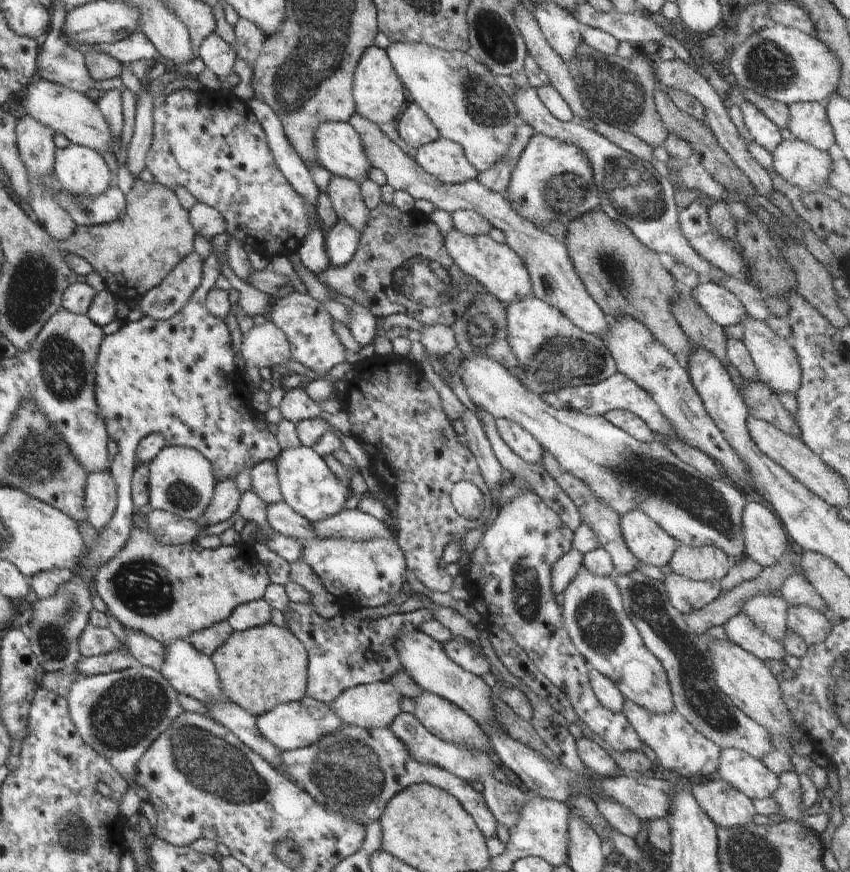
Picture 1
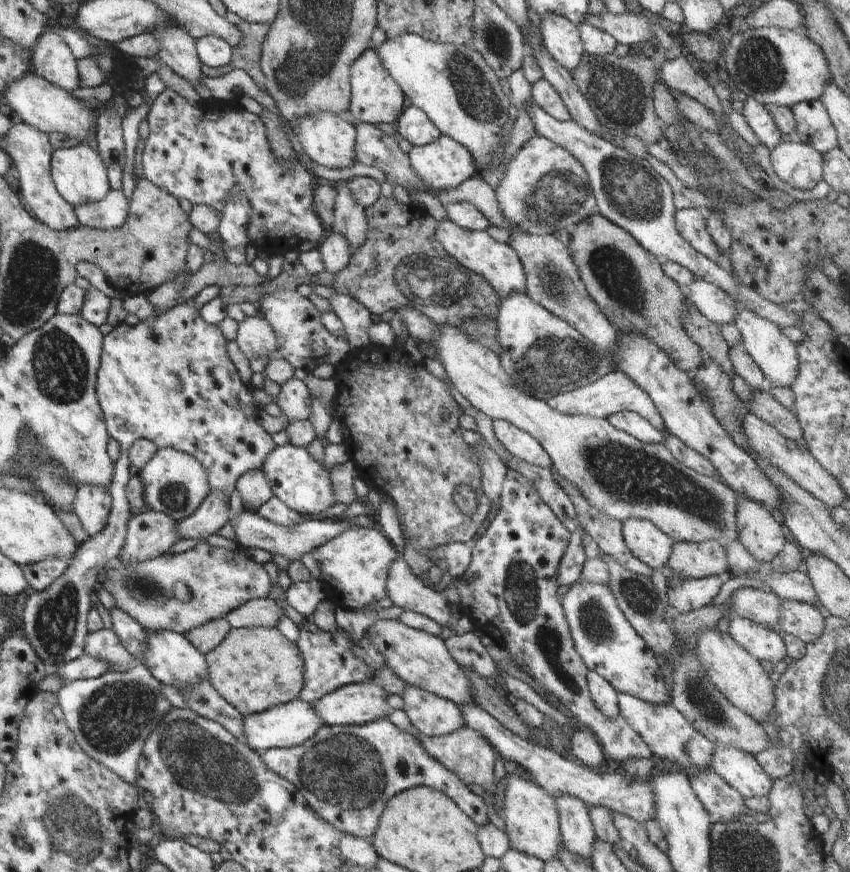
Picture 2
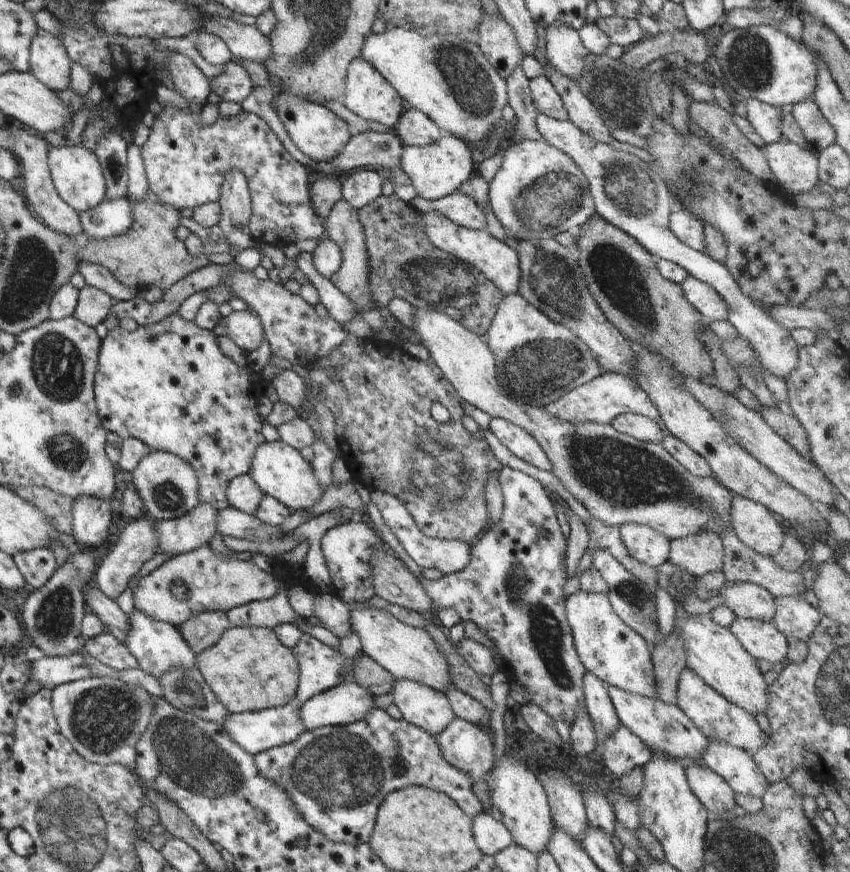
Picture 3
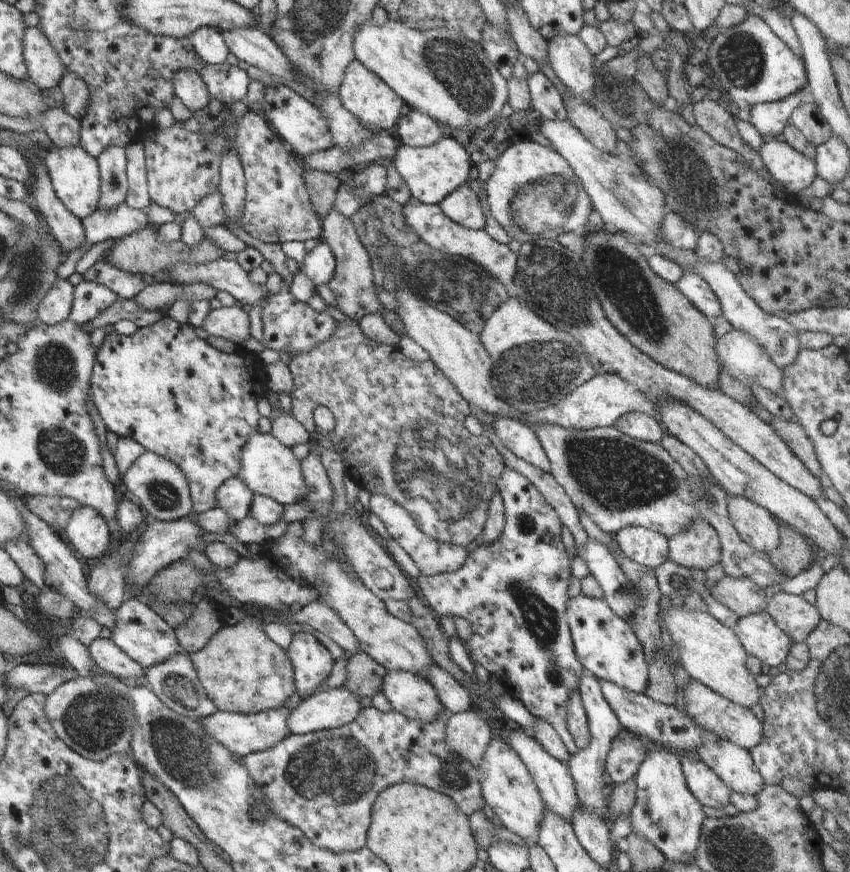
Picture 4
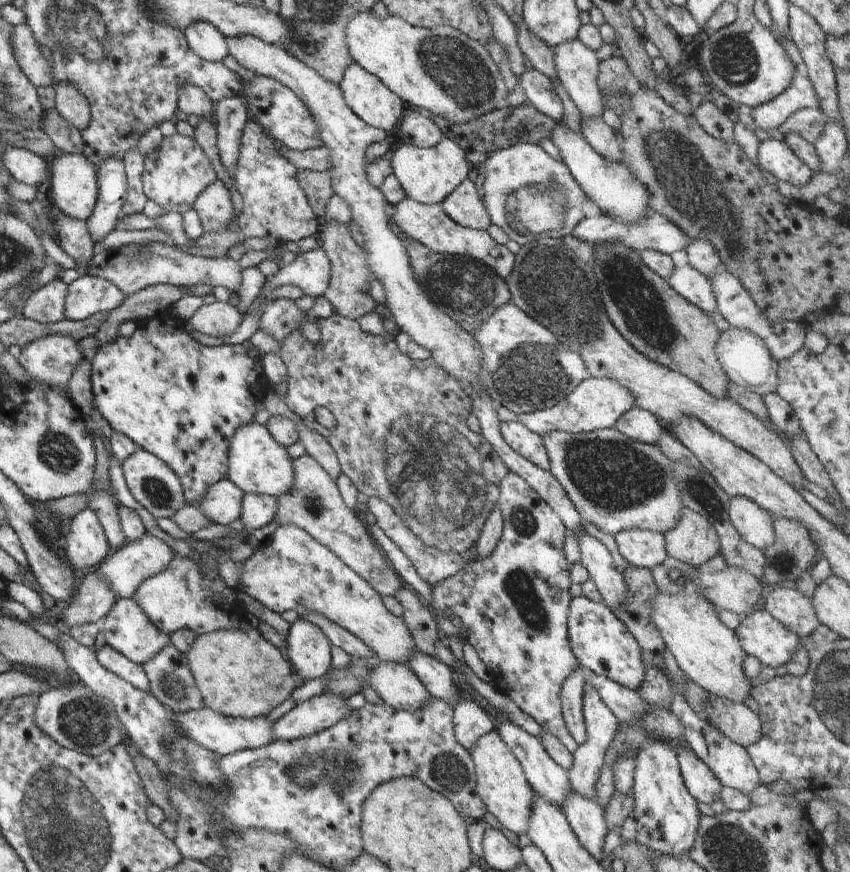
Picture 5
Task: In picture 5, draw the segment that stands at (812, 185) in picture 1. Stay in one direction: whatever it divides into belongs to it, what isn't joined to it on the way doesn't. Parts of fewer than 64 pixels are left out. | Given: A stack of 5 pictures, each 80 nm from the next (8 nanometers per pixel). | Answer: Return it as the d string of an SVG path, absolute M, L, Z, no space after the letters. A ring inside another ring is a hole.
M765 138L758 144L759 166L783 183L789 183L798 188L806 187L814 175L810 168L793 154L784 140Z

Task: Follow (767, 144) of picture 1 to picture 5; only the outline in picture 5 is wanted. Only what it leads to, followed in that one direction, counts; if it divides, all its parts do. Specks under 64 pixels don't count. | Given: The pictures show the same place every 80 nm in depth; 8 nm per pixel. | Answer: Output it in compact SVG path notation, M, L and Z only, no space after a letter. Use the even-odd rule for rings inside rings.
M794 68L790 86L780 96L755 107L751 115L758 128L776 130L782 122L786 122L786 118L804 108L820 109L820 98L816 96L806 73L800 73Z

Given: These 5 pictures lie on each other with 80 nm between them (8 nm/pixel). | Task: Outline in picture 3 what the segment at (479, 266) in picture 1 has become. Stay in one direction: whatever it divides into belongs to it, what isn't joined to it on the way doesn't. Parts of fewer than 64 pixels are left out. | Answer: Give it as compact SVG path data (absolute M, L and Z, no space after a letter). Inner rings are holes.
M432 210L430 212L420 213L420 218L424 222L424 228L422 230L424 230L426 238L436 248L447 254L452 254L456 258L460 258L460 260L466 262L466 264L470 264L477 270L480 270L488 280L496 284L504 292L505 296L516 295L518 293L518 286L520 286L518 254L515 250L509 248L505 242L493 238L487 229L473 230L459 226L446 216Z

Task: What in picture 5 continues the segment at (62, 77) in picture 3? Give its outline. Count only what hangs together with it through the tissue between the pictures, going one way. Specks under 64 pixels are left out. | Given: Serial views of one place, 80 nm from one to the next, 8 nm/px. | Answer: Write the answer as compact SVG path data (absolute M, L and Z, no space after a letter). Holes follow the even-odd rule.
M26 24L12 26L10 42L12 42L12 54L24 76L30 80L30 84L35 88L53 86L52 66L40 52L30 26Z

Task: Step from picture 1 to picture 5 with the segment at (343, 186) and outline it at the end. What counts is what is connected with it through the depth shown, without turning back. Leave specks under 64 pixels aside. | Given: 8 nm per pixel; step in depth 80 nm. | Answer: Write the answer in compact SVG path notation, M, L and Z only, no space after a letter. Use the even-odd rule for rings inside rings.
M321 222L318 237L320 247L328 256L331 266L329 288L323 296L330 302L335 315L357 321L362 316L373 312L377 303L368 294L368 288L370 288L368 280L372 274L366 266L364 252L360 250L361 247L350 236L350 229L340 222L328 222L328 224Z

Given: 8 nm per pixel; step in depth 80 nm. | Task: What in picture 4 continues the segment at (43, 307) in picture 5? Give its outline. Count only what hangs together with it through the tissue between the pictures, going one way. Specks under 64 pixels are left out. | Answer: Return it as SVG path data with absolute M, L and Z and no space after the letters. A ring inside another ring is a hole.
M56 280L48 294L42 298L38 310L38 322L48 326L60 324L68 319L72 300L74 300L74 287L67 280Z

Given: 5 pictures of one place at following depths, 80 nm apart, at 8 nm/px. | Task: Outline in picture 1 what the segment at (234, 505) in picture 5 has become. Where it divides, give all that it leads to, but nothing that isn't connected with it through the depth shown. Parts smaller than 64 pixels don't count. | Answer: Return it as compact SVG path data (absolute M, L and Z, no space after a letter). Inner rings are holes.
M260 462L260 464L252 468L250 473L250 488L254 490L254 494L268 505L283 500L282 492L280 492L280 484L278 484L278 476L276 476L276 464L274 462Z

